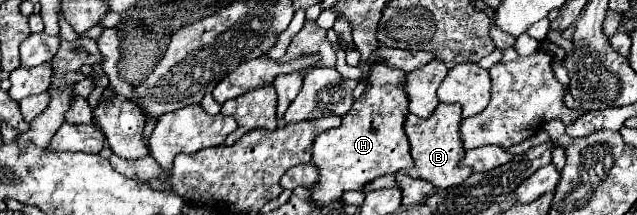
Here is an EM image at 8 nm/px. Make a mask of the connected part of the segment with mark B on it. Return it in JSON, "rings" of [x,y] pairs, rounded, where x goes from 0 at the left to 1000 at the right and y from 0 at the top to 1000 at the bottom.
{"rings":[[[689,484],[673,549],[658,549],[651,530],[639,530],[633,605],[645,670],[645,726],[651,772],[636,791],[636,809],[648,828],[664,828],[686,874],[705,874],[724,856],[739,791],[721,781],[727,735],[727,660],[721,660],[721,577],[724,577],[724,493],[714,484]]]}

